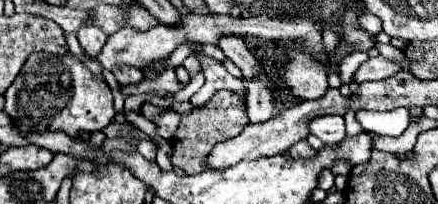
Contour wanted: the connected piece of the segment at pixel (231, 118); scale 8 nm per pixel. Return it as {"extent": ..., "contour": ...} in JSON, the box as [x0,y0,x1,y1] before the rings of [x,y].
{"extent":[172,90,250,174],"contour":[[[220,90],[218,94],[212,96],[212,100],[204,108],[194,108],[190,116],[182,116],[182,122],[172,140],[172,148],[174,148],[172,164],[182,168],[186,174],[200,174],[202,170],[206,170],[206,158],[210,156],[212,148],[218,142],[234,138],[248,124],[250,120],[246,114],[244,98],[234,90]]]}

